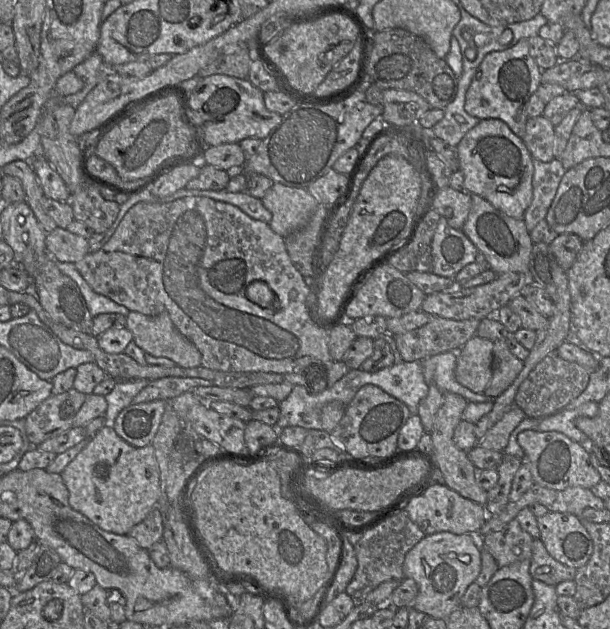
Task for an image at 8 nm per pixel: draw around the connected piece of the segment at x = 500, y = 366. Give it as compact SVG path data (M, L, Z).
M506 339L493 342L492 377L484 394L497 398L513 383L524 367L524 362L511 353Z

